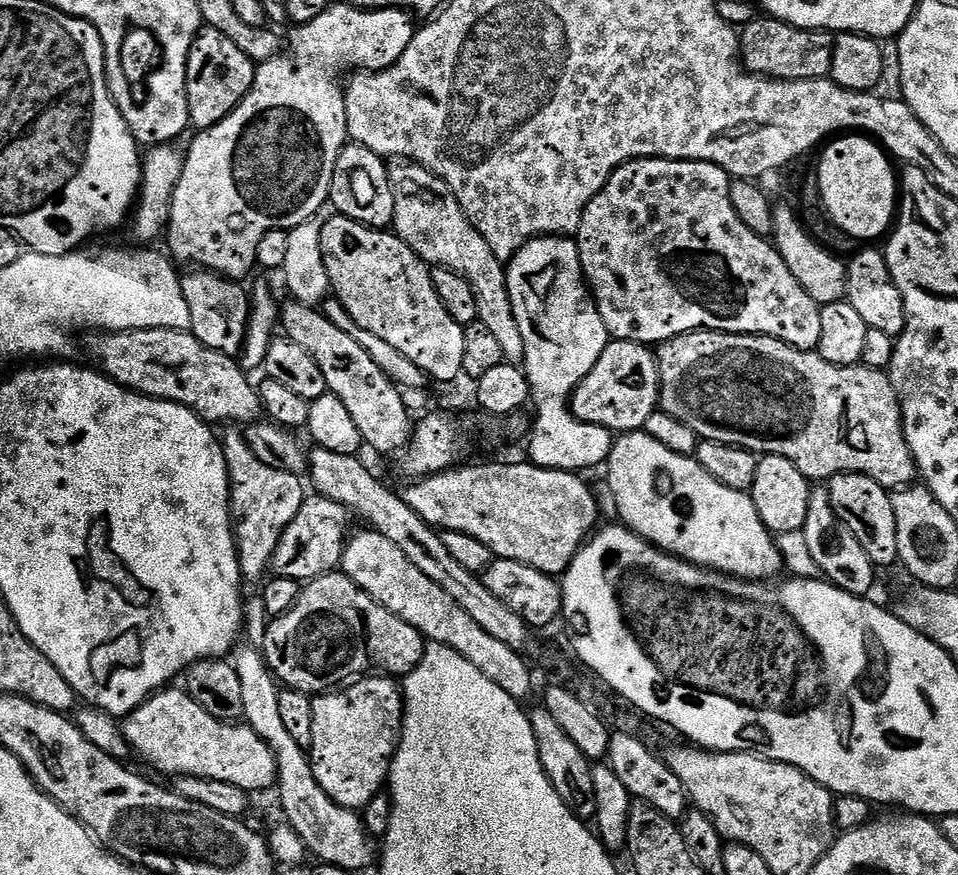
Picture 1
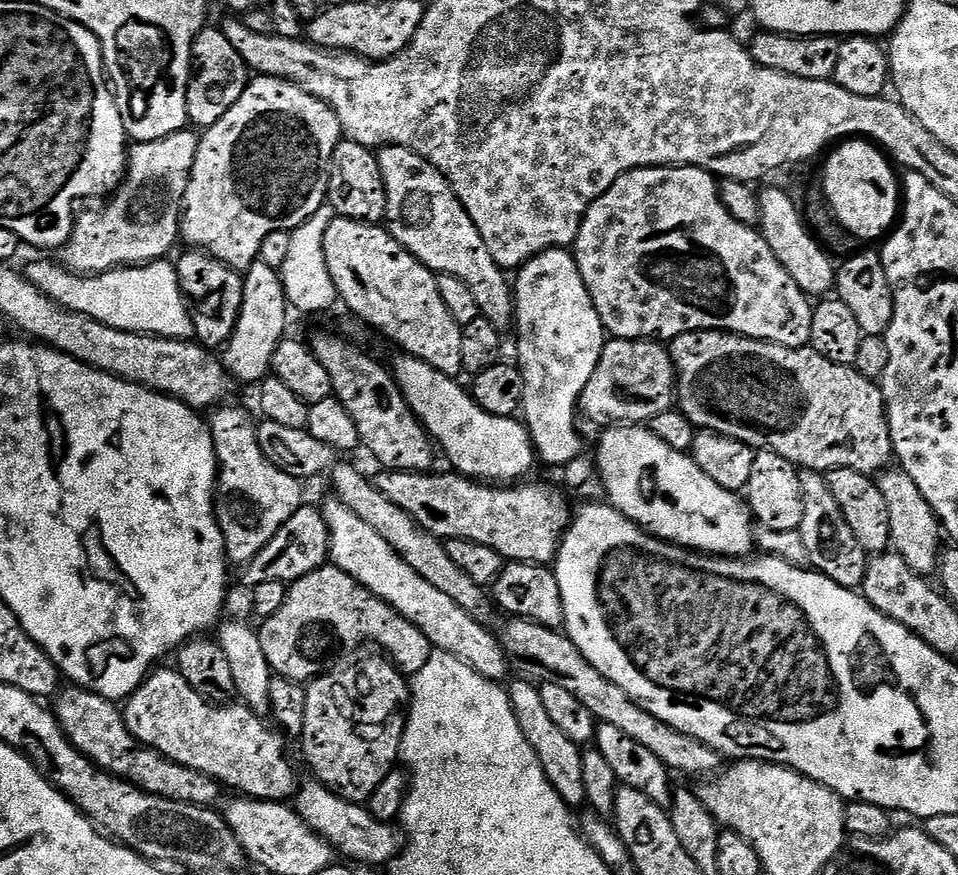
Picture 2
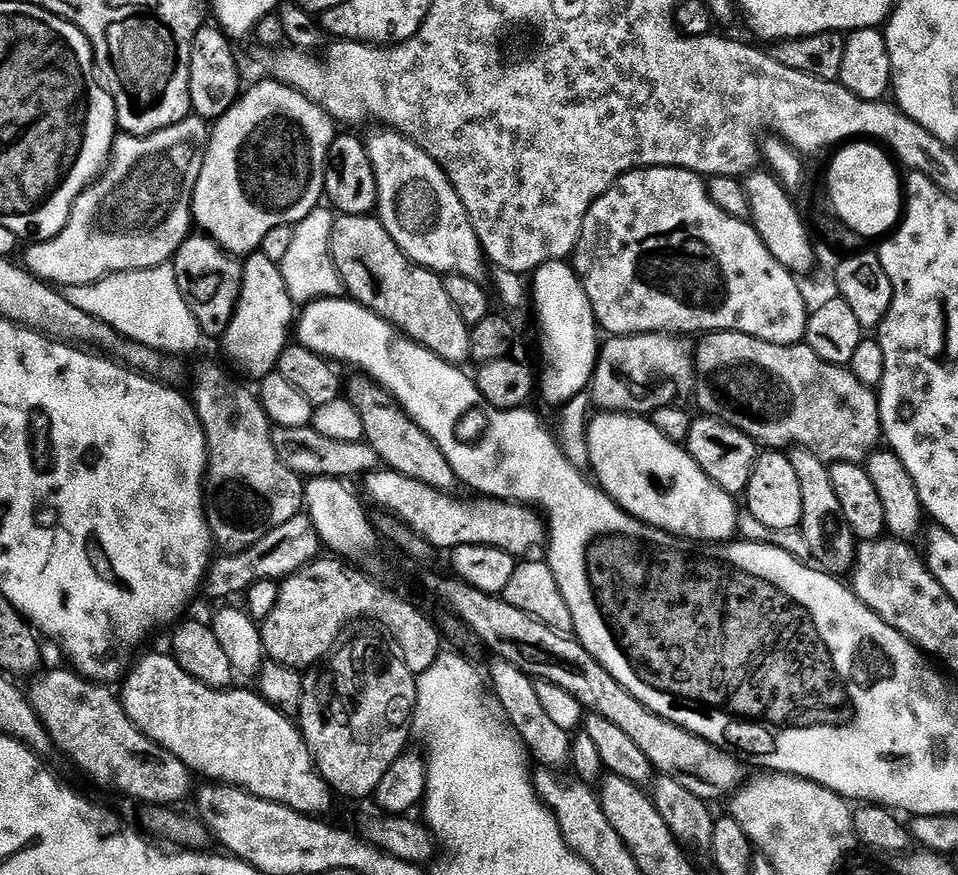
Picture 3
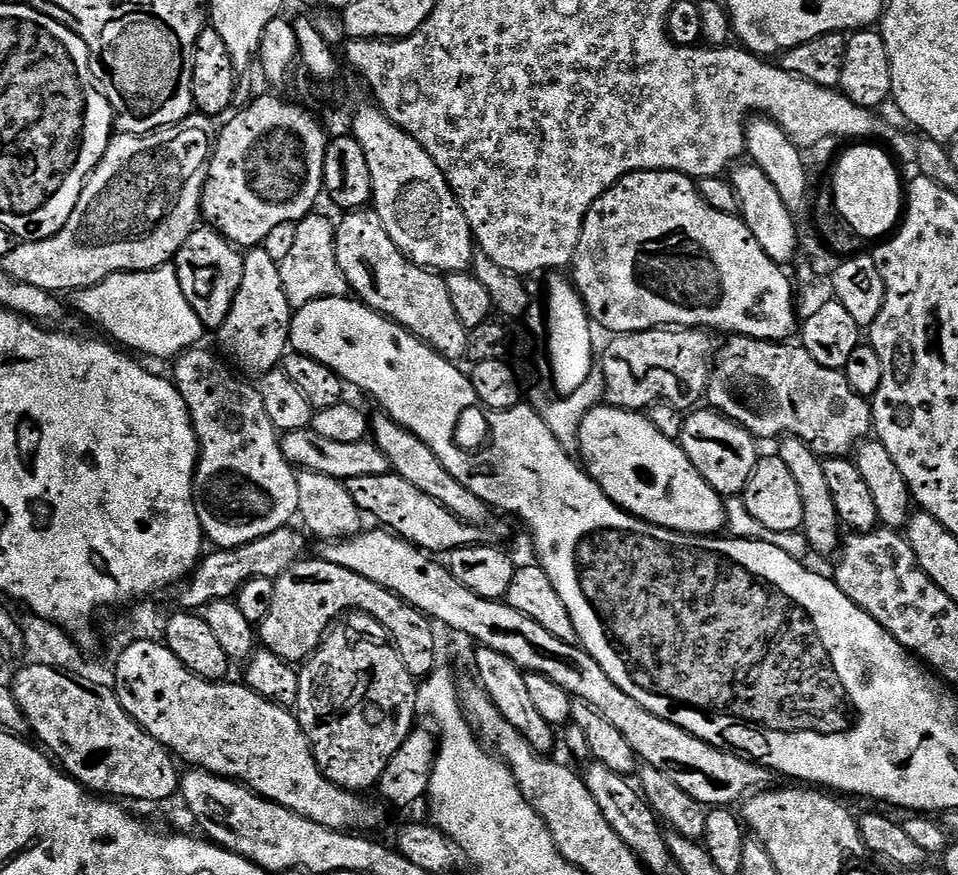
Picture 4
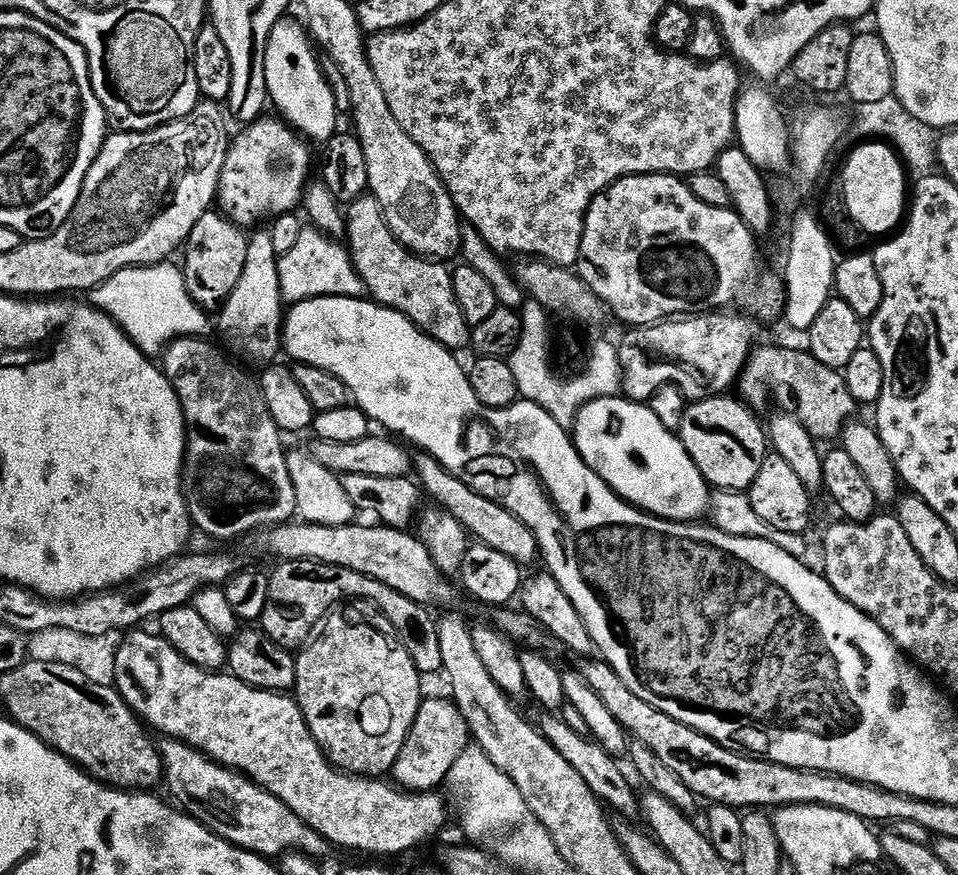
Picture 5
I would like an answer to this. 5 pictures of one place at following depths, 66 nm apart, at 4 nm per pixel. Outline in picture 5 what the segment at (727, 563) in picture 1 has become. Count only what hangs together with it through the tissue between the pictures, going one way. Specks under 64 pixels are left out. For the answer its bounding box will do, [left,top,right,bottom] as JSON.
[570,394,710,522]

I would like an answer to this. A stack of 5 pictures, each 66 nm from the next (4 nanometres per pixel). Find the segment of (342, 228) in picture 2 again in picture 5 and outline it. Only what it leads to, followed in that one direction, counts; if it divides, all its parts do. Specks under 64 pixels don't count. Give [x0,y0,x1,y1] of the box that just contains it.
[346,194,470,350]

